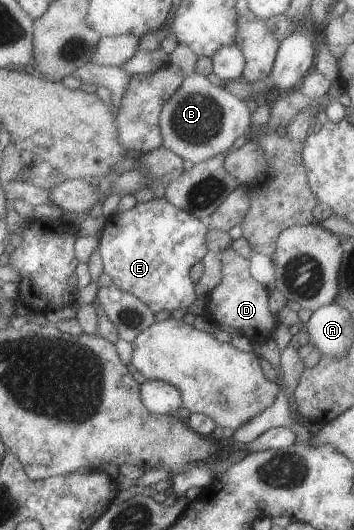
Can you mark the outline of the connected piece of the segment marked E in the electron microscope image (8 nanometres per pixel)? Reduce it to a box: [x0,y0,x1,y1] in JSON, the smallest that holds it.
[96,197,208,314]

